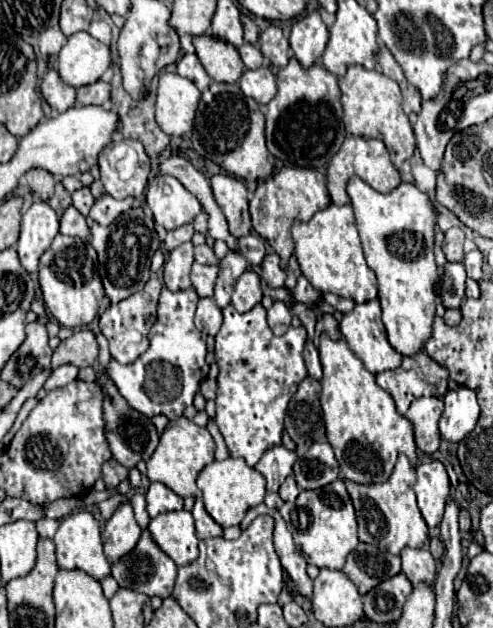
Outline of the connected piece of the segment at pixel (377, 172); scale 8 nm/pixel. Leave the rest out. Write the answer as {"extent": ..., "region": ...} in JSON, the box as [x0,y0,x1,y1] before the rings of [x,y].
{"extent":[328,135,400,205],"region":[[[348,135],[344,139],[340,151],[332,157],[332,161],[328,165],[328,191],[330,191],[332,203],[346,205],[350,201],[350,197],[346,193],[346,183],[352,175],[358,175],[364,183],[368,183],[378,193],[390,193],[392,189],[396,189],[400,185],[400,173],[392,165],[386,145],[380,139],[366,139],[366,137],[356,137],[356,135]]]}

